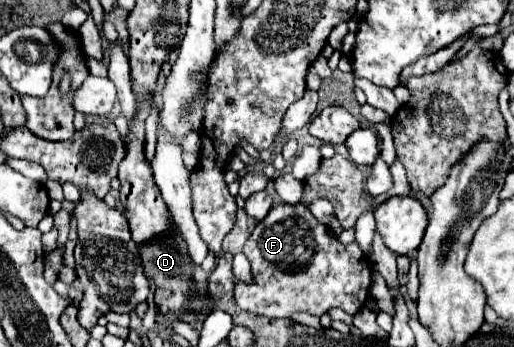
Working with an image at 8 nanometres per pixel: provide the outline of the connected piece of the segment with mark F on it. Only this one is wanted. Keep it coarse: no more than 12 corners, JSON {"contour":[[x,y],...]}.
{"contour":[[277,204],[243,254],[241,310],[267,318],[369,296],[359,244],[303,204]]}

